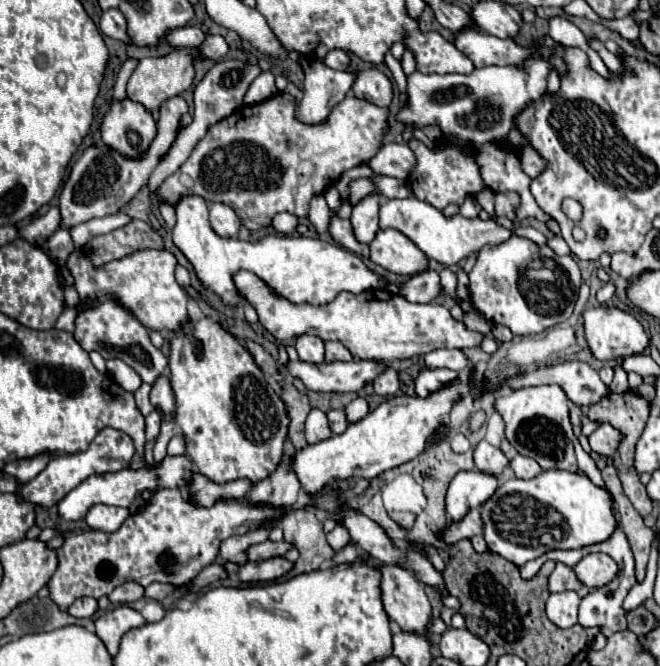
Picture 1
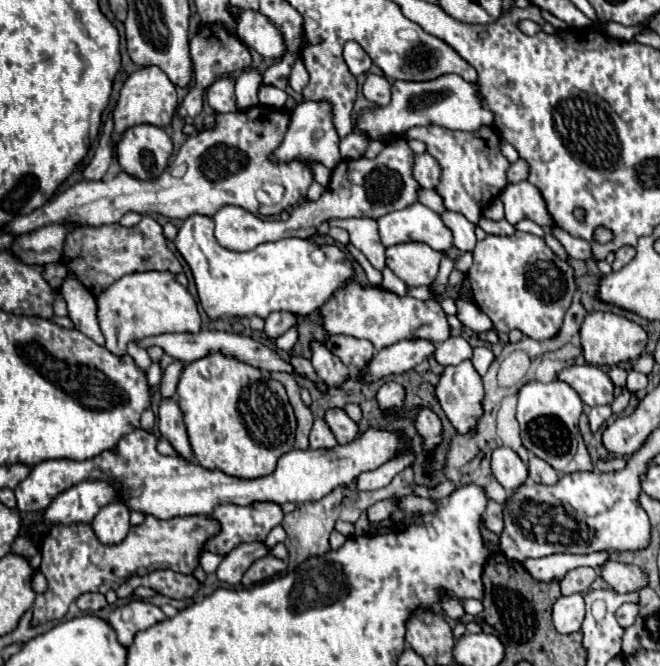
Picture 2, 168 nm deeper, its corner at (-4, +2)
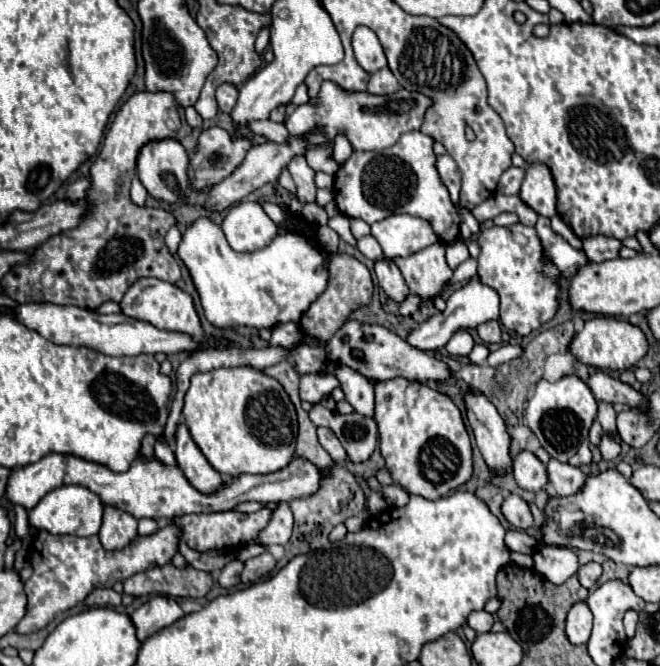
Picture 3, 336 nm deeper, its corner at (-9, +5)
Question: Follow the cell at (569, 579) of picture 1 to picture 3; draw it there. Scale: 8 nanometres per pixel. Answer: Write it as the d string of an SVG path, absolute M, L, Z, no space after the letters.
M597 562L583 564L583 566L579 568L579 572L577 572L581 586L585 586L587 590L591 590L591 588L597 584L597 580L599 580L601 572L603 572L603 570L601 570L601 564L597 564Z

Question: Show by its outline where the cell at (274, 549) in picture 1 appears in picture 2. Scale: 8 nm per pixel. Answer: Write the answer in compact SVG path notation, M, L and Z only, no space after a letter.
M242 543L236 549L232 549L224 561L220 563L216 575L220 581L228 583L228 585L236 585L240 583L242 575L246 573L246 569L260 557L266 557L270 551L266 545L262 543Z

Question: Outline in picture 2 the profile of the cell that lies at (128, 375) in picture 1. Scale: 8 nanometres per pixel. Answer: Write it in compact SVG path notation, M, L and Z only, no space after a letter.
M130 273L110 285L98 301L98 319L106 337L106 347L112 353L126 353L126 345L132 339L160 335L160 333L198 333L200 313L194 297L174 279L172 273Z

